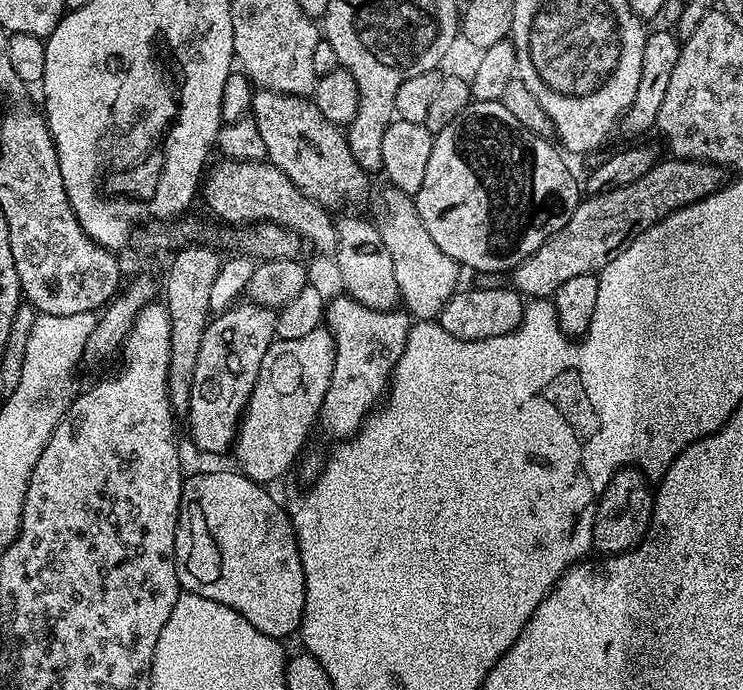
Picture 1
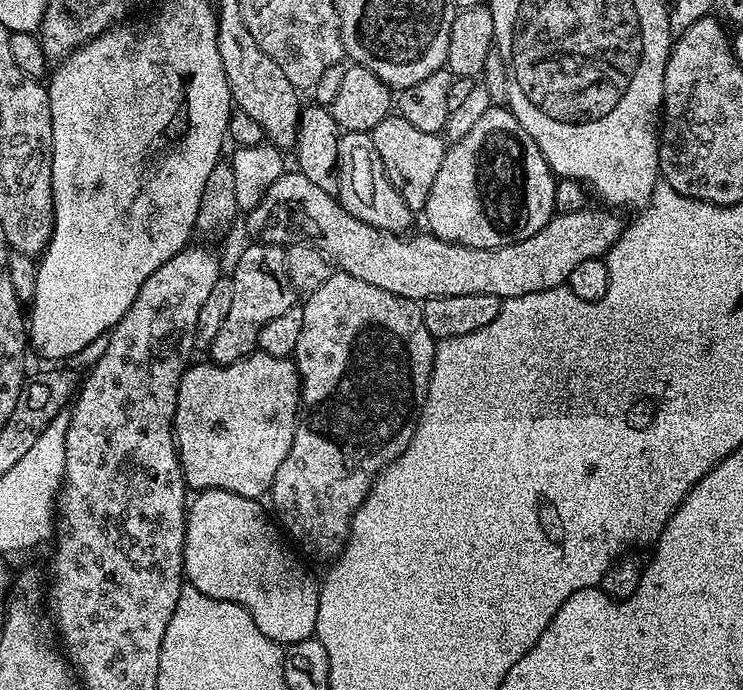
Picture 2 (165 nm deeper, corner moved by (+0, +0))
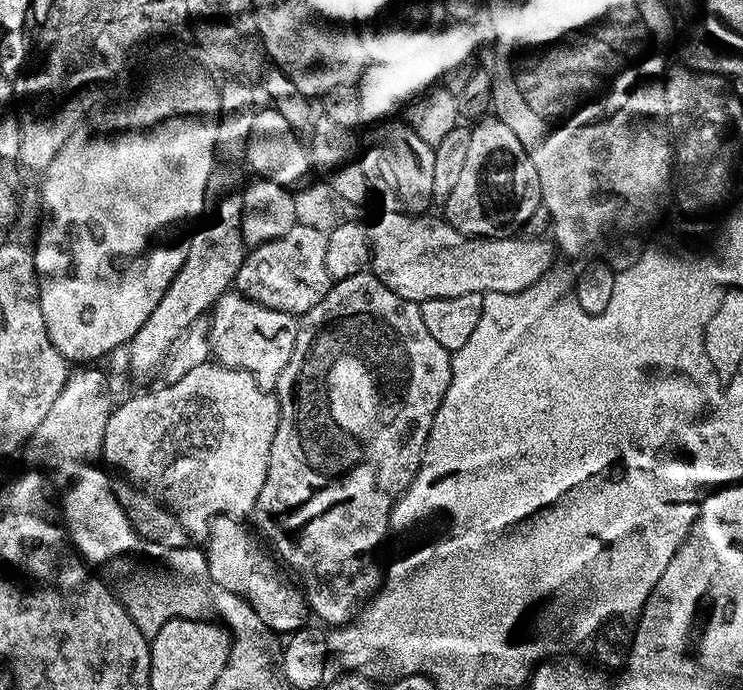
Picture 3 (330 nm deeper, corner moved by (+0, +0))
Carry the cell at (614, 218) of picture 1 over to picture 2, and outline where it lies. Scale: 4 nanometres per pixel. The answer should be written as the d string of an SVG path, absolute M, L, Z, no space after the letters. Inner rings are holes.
M286 170L270 186L262 198L262 202L247 213L248 232L259 243L278 244L313 244L319 248L339 271L350 274L362 282L370 282L370 286L378 286L378 290L390 290L390 294L398 294L402 298L410 298L423 302L435 296L457 296L458 294L490 294L507 298L521 296L531 292L541 292L567 285L570 274L578 267L578 262L590 262L607 257L608 251L620 237L622 223L615 211L575 212L574 214L556 214L552 221L538 234L526 238L522 242L514 242L501 248L471 248L461 244L451 244L439 240L431 234L412 236L413 234L397 234L384 232L374 226L366 226L354 214L340 205L333 194L322 190L317 183L310 182L305 174L297 170Z

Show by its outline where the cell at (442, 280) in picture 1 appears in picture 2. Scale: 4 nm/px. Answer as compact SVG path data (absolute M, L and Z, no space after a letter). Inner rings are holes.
M346 132L338 142L340 151L338 173L340 205L354 218L366 222L366 226L380 228L384 232L404 234L414 220L414 214L406 202L402 202L402 194L394 190L386 170L382 166L382 158L378 158L378 150L374 150L372 133L370 132Z

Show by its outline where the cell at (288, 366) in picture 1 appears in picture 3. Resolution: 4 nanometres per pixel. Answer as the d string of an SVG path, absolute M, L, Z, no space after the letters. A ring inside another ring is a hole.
M209 362L190 370L190 374L178 378L178 382L159 386L153 392L140 392L129 400L124 400L115 405L106 422L106 434L104 435L104 450L102 460L113 473L117 472L128 484L117 483L116 494L120 505L124 508L132 527L136 529L141 537L144 536L154 543L165 548L191 548L205 543L212 529L212 522L218 516L234 516L237 518L248 518L256 511L258 494L262 494L262 482L266 482L266 470L270 466L270 446L274 446L274 434L278 434L278 422L280 421L280 404L275 395L269 389L263 388L246 370L228 368L225 364Z

